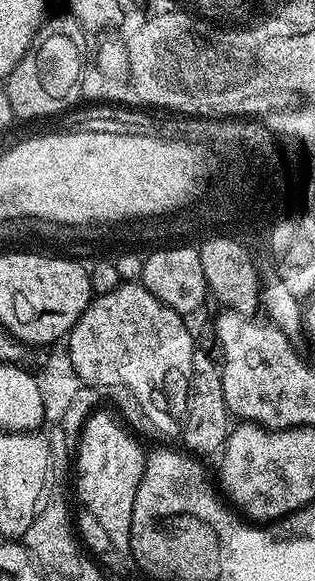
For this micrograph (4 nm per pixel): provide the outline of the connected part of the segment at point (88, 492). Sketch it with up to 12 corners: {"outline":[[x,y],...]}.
{"outline":[[95,411],[76,448],[81,504],[123,555],[147,450]]}

